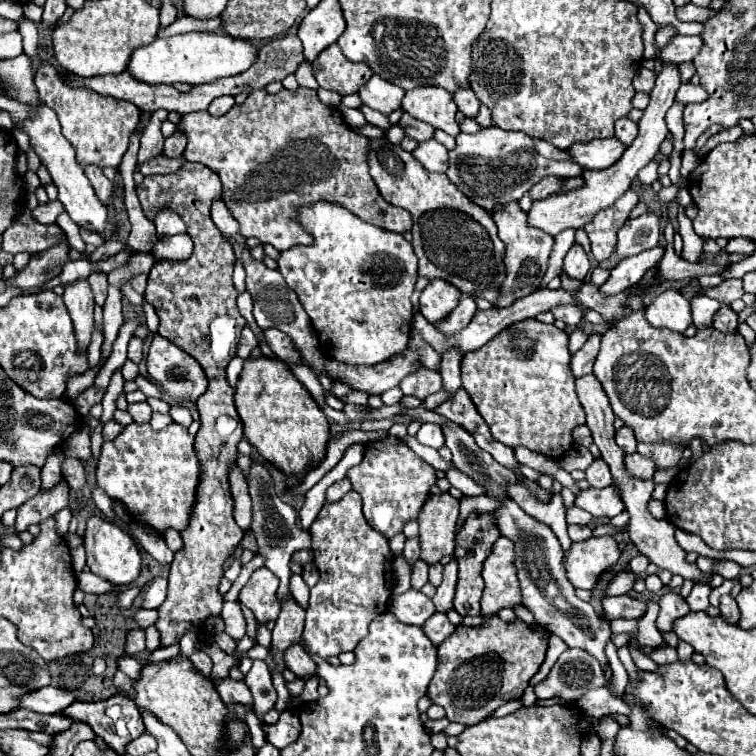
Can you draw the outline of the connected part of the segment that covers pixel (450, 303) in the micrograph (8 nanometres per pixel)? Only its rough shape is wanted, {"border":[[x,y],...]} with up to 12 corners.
{"border":[[432,279],[420,295],[420,313],[436,323],[458,305],[462,293]]}

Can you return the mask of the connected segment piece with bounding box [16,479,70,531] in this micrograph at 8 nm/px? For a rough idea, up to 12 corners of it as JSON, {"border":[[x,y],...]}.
{"border":[[60,479],[18,507],[16,531],[56,515],[70,501],[70,485]]}

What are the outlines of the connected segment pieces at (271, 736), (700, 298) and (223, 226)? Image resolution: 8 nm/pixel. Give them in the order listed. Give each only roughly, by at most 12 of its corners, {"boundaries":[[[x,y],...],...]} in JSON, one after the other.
{"boundaries":[[[286,709],[276,725],[264,725],[266,739],[282,749],[298,739],[300,723]],[[704,293],[690,299],[694,325],[712,325],[720,303]],[[222,201],[212,205],[212,221],[230,239],[246,247],[238,221]]]}

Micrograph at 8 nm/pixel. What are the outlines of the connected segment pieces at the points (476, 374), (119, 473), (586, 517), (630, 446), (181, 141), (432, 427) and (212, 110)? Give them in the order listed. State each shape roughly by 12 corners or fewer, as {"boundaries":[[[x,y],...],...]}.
{"boundaries":[[[518,321],[462,359],[496,441],[560,459],[586,421],[568,335]],[[130,423],[96,485],[156,533],[182,531],[200,475],[194,437]],[[580,507],[566,509],[566,521],[588,525],[592,515]],[[630,427],[616,431],[616,443],[632,455],[636,451],[636,437]],[[174,133],[164,143],[166,157],[180,157],[186,137]],[[422,423],[416,439],[440,449],[444,445],[438,423]],[[218,97],[210,103],[208,113],[224,115],[234,105],[234,97]]]}

